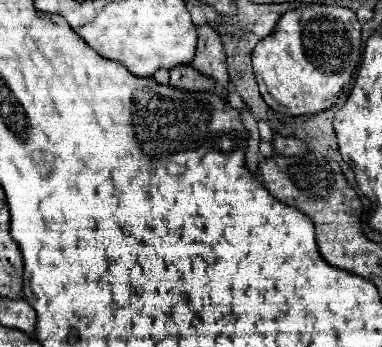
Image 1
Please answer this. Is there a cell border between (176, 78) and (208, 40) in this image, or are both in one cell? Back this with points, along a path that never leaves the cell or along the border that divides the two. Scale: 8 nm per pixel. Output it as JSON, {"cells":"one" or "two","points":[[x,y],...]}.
{"cells":"two","points":[[192,64],[195,68],[199,69],[199,72],[205,73],[207,76],[210,76],[213,80],[215,80],[218,88]]}

